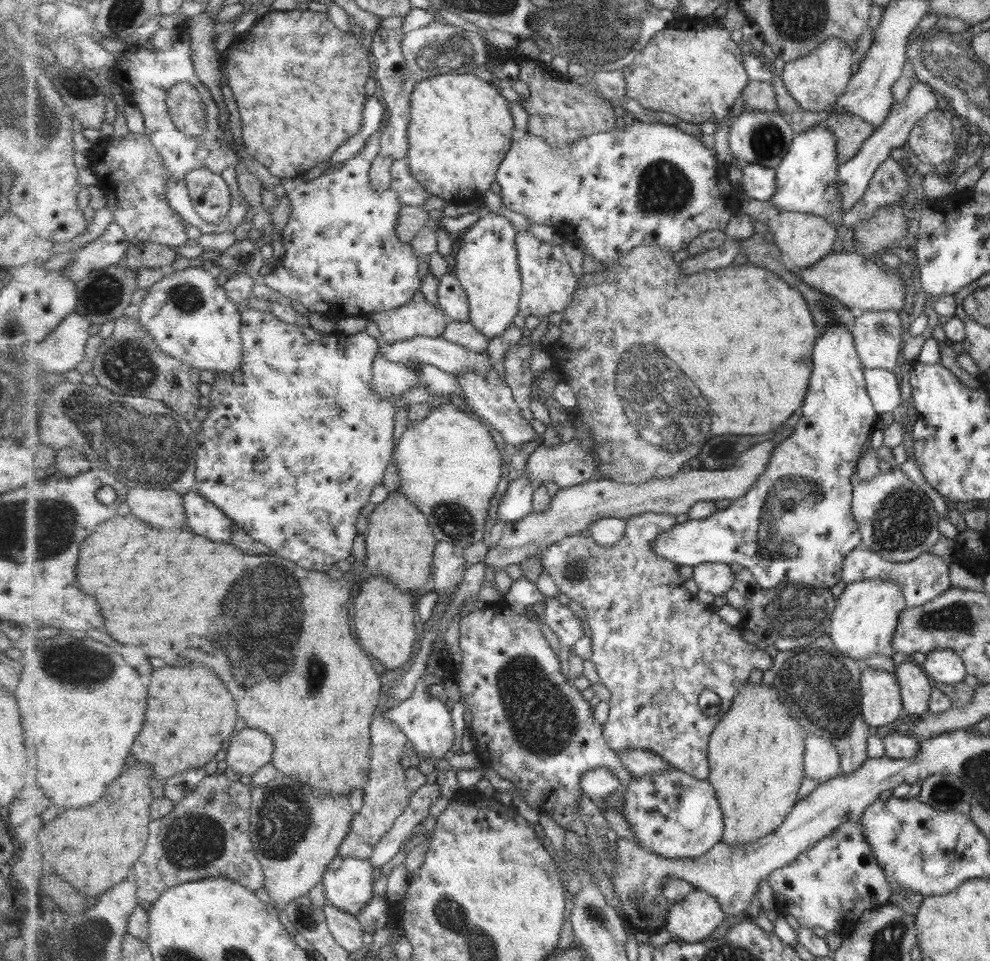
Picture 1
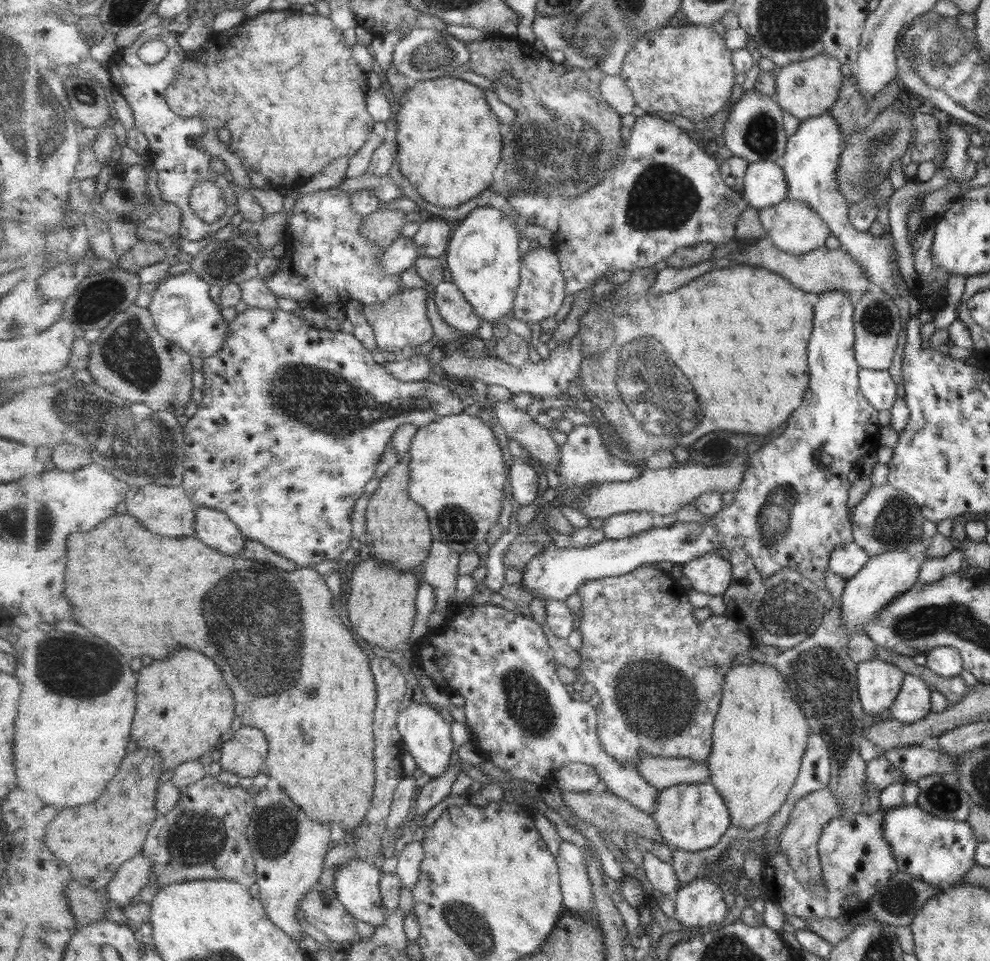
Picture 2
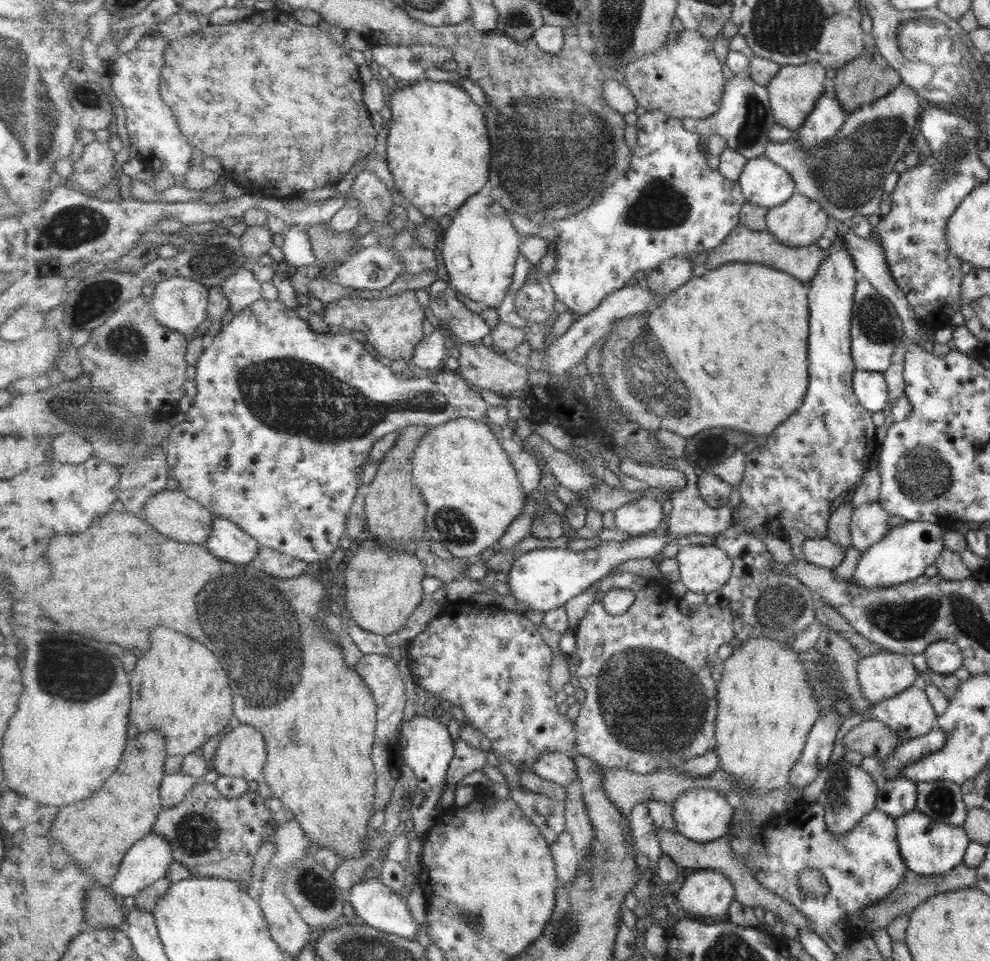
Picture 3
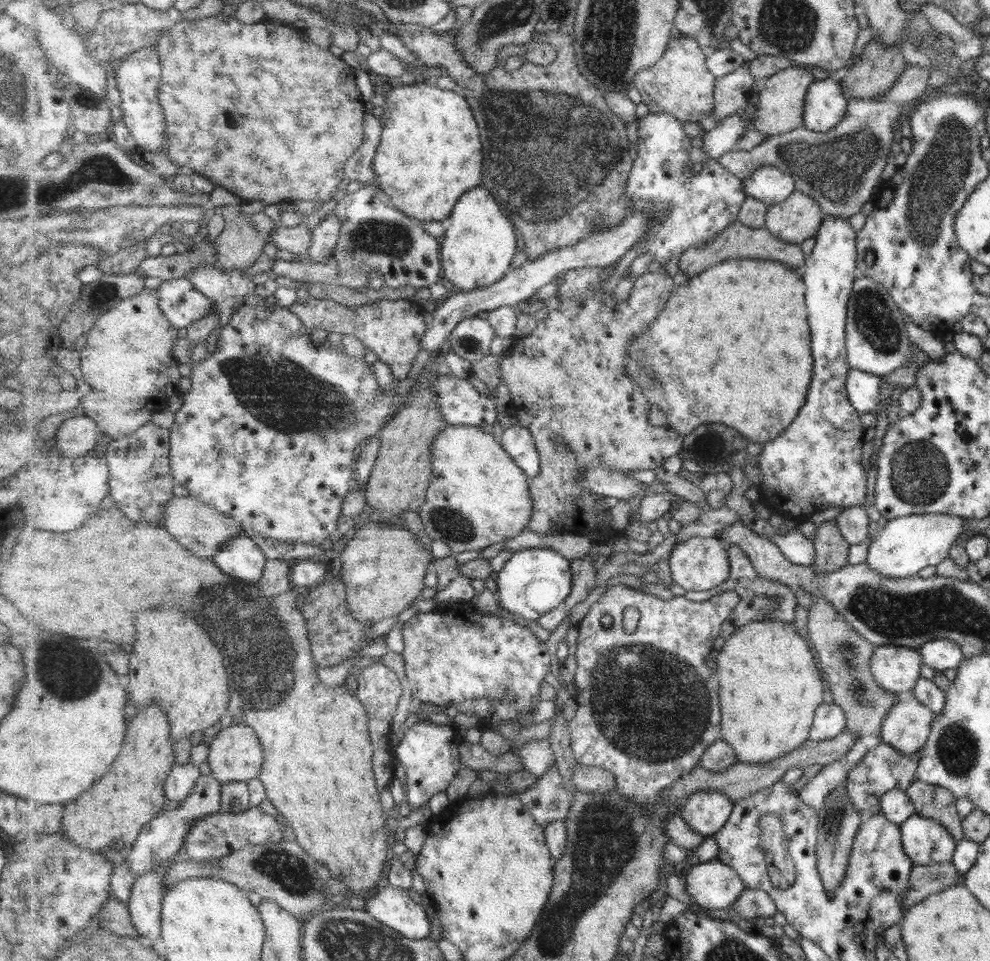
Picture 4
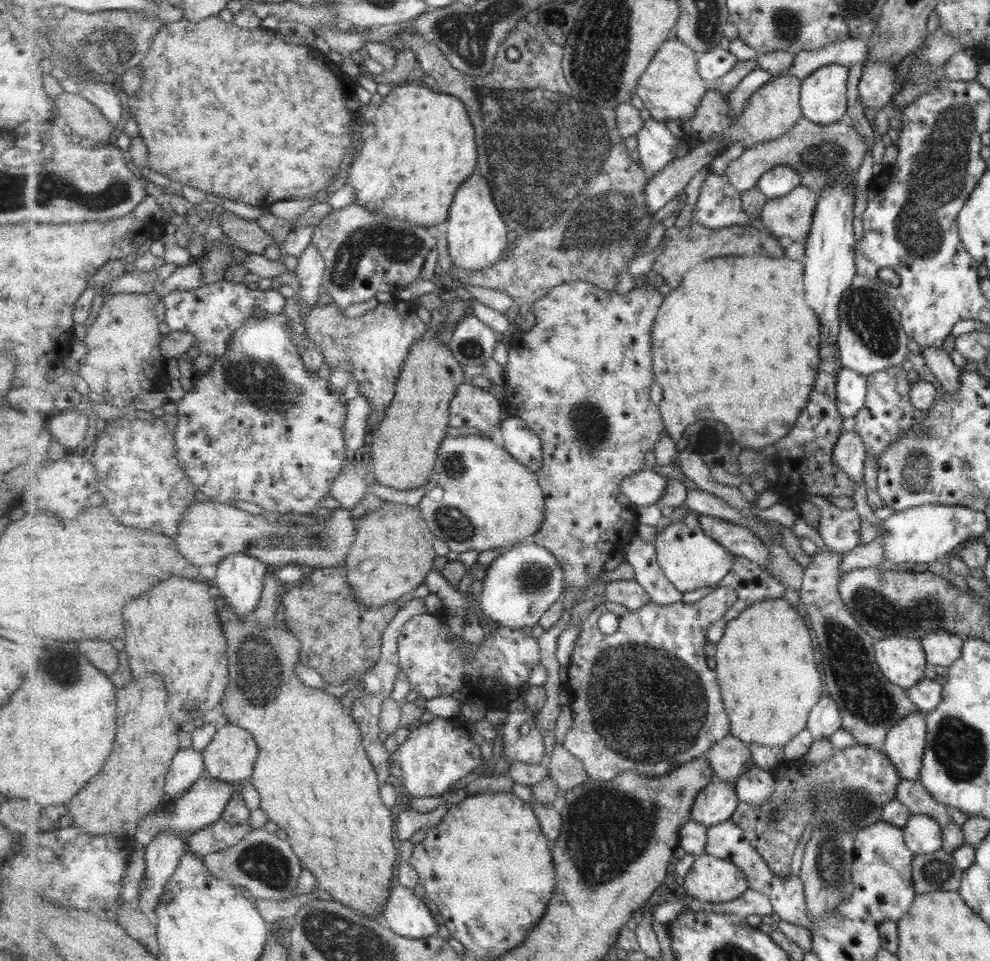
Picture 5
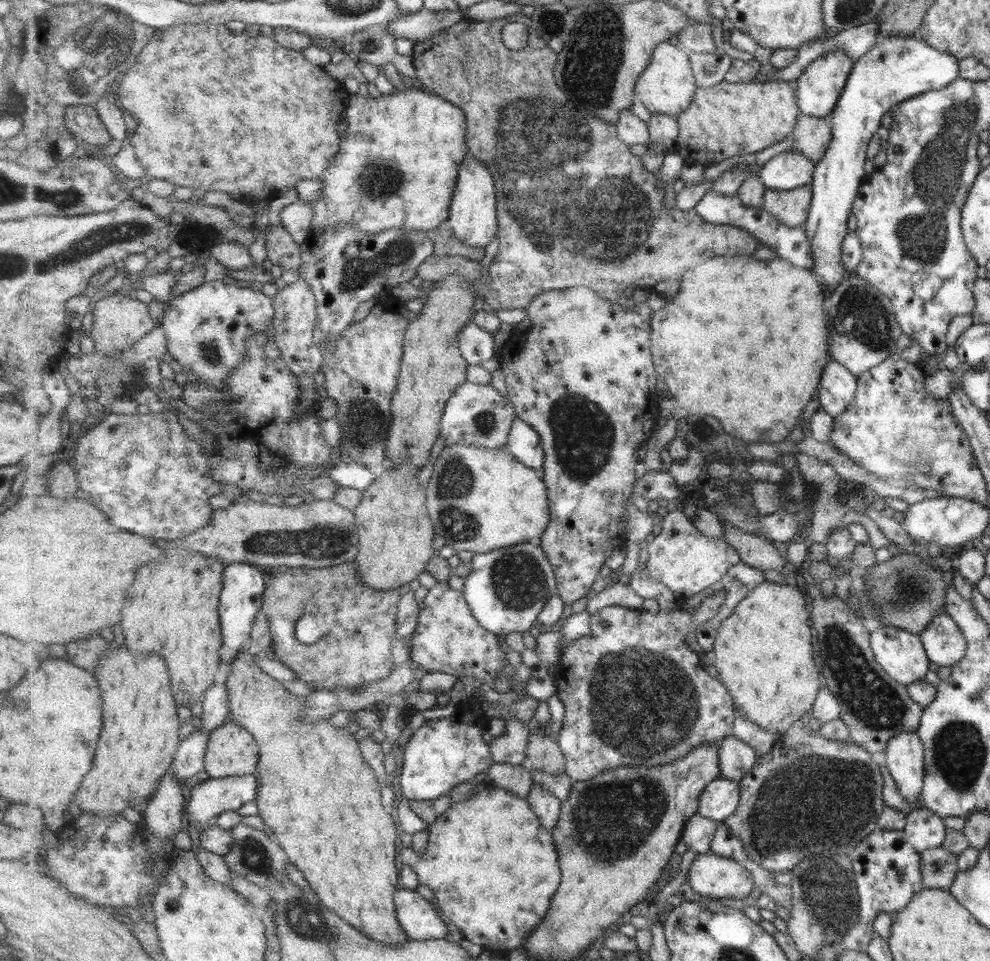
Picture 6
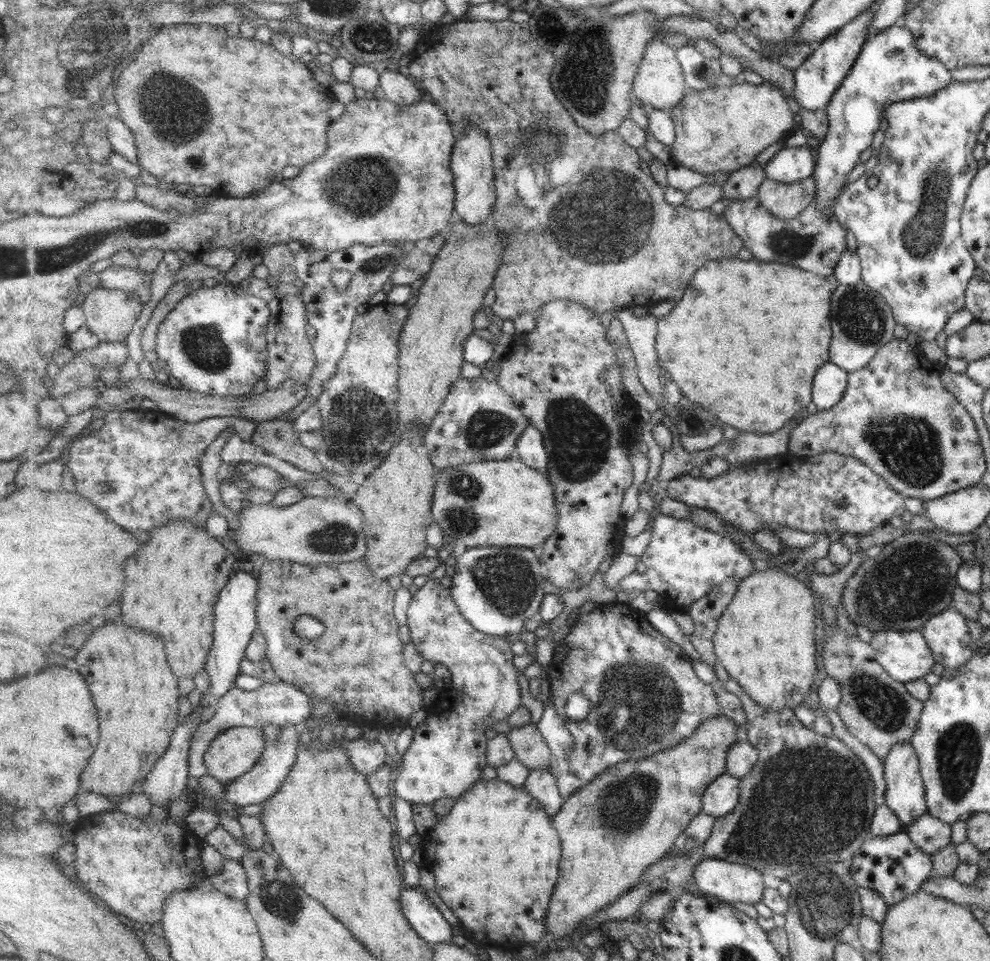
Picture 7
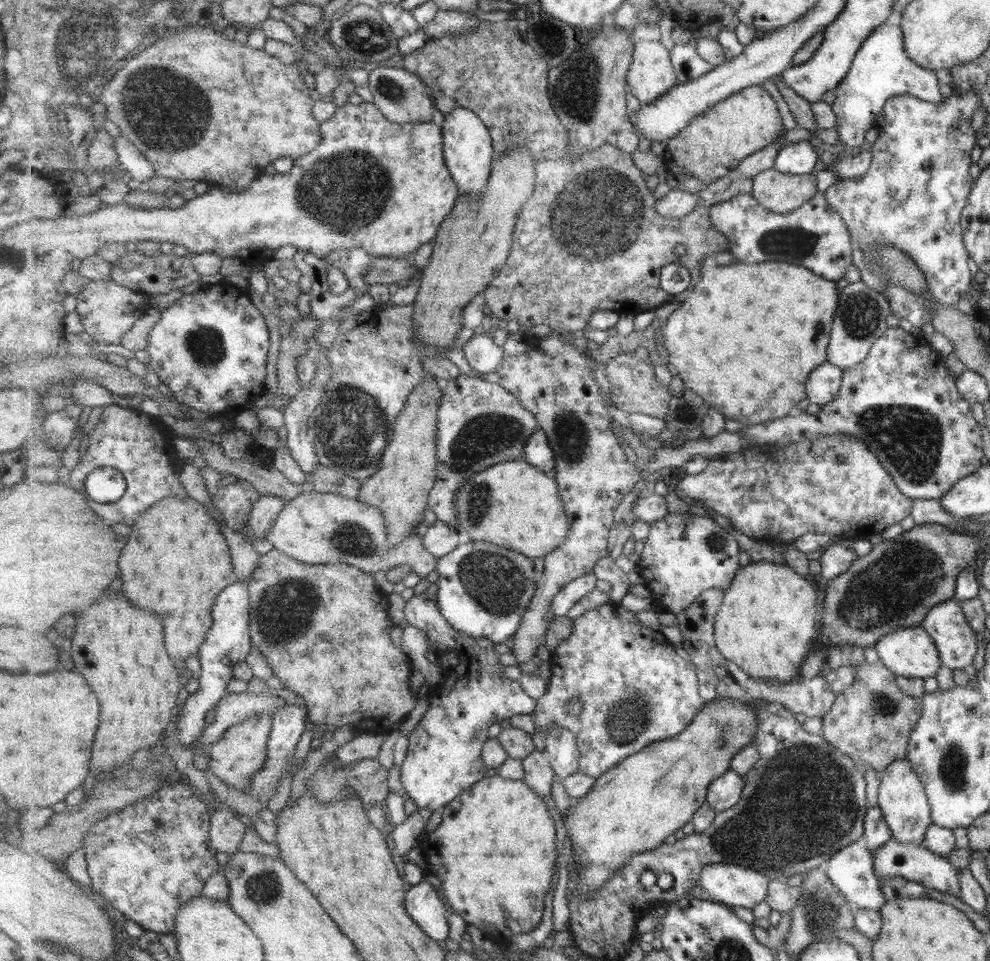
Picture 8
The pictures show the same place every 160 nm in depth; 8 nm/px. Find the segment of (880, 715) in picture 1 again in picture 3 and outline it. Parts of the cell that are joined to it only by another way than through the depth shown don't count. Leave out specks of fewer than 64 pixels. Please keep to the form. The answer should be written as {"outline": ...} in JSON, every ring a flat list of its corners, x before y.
{"outline":[[887,650,860,657,856,662,860,690,873,704,916,684,918,675,909,658]]}

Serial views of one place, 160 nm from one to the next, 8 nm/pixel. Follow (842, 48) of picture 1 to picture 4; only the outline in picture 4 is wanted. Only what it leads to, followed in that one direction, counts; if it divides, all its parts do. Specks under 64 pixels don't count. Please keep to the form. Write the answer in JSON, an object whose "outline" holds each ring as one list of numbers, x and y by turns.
{"outline":[[793,66,780,70,777,74,770,76,761,83,757,116,752,122,754,130,769,137,805,126,805,101,808,96,809,85,815,80,809,69,805,66]]}

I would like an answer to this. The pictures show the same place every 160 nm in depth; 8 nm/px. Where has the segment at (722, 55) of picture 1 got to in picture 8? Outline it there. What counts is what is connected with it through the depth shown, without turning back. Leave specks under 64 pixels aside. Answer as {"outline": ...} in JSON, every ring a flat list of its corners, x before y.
{"outline":[[635,41,632,68,628,72,628,91,642,105,653,103,679,84,671,50,660,41]]}

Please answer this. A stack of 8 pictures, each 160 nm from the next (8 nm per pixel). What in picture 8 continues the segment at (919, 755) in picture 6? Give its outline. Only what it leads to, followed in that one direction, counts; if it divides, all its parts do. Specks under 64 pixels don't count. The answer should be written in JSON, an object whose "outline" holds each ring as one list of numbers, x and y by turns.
{"outline":[[898,758,890,762,879,772,877,789,877,807,880,808,885,825,897,843,923,842,923,834,931,823,930,806,928,805,923,785,911,767,907,758]]}

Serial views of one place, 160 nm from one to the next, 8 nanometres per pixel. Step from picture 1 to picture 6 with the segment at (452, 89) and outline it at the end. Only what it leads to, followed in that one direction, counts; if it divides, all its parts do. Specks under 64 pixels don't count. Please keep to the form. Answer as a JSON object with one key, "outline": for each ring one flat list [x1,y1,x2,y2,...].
{"outline":[[412,87,383,93,375,98,370,95,352,95,346,118,348,129,341,142,340,152,320,176,322,197,310,202,315,211,311,232,348,222,367,234,379,234,394,228,428,233,439,228,443,222,448,222,460,173,459,164,469,154,468,121,464,110,448,99]]}

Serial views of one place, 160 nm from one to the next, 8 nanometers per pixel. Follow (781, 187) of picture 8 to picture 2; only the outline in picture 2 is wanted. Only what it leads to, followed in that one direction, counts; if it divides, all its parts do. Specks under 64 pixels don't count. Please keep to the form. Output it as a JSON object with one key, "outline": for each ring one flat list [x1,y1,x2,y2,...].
{"outline":[[788,198,779,205,760,209,759,211,762,225,766,228,768,235,781,250,789,254,799,256,811,253,821,248,825,238,829,236,830,230,827,230,824,219,817,214,816,210,813,210,812,206,809,206,808,202]]}

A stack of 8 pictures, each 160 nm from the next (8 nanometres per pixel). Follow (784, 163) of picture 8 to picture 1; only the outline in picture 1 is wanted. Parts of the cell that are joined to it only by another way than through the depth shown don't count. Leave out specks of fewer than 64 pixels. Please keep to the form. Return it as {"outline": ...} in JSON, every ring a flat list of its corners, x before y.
{"outline":[[742,164,744,192,755,200,771,201,777,190,777,171,768,166]]}

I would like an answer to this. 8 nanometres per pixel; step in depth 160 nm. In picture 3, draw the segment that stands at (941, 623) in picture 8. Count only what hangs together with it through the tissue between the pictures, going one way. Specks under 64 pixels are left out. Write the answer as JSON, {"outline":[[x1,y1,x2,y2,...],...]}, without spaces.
{"outline":[[947,641,928,644,922,652,928,670,937,674,950,675,962,666,962,658,957,645]]}

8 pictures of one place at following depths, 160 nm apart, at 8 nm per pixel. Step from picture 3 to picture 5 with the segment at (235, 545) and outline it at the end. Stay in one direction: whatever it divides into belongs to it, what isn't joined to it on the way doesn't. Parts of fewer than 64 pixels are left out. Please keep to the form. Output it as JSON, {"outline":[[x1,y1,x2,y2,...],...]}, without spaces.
{"outline":[[232,554,225,557,221,564,217,565,216,576,213,579,214,585,220,590,220,596,228,606,239,616,247,616,260,605,262,593,264,592,264,582,269,570,272,567,265,564,261,559,249,554]]}

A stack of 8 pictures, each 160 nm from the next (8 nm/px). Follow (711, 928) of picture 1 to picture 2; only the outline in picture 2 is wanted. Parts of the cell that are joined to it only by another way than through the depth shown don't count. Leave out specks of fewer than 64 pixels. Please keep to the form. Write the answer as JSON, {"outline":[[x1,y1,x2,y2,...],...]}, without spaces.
{"outline":[[696,878,675,896,675,918,689,931,700,926,718,928,729,912,724,891,708,878]]}

